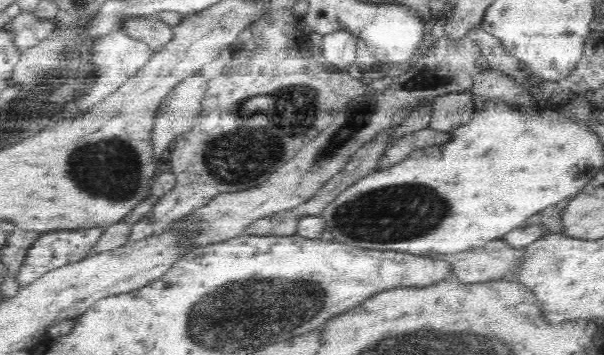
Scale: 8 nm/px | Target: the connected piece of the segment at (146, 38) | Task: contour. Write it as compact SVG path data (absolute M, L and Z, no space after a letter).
M155 16L119 17L118 31L134 41L144 42L154 50L166 44L171 37L171 28Z

